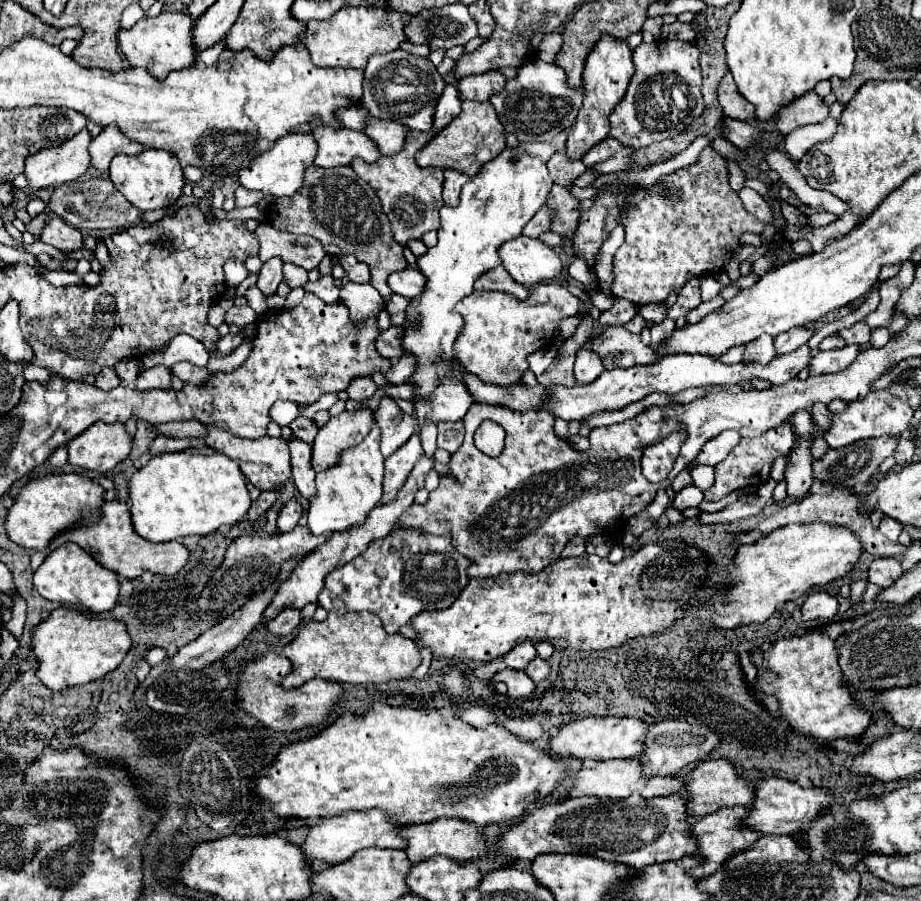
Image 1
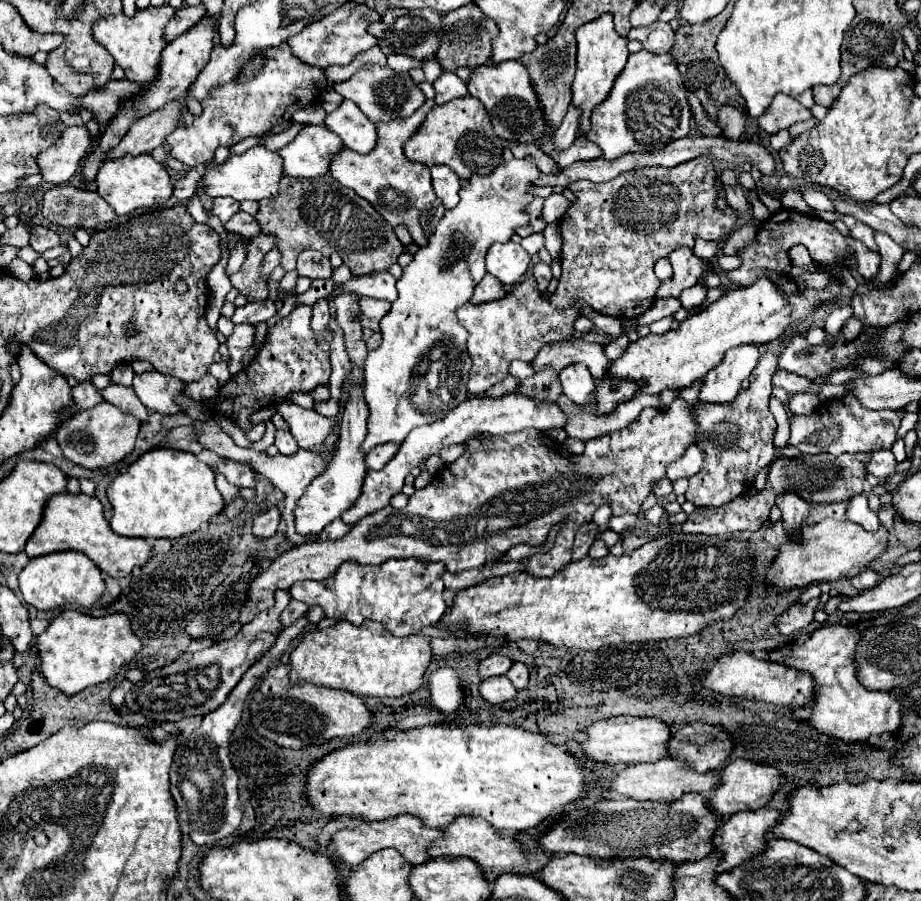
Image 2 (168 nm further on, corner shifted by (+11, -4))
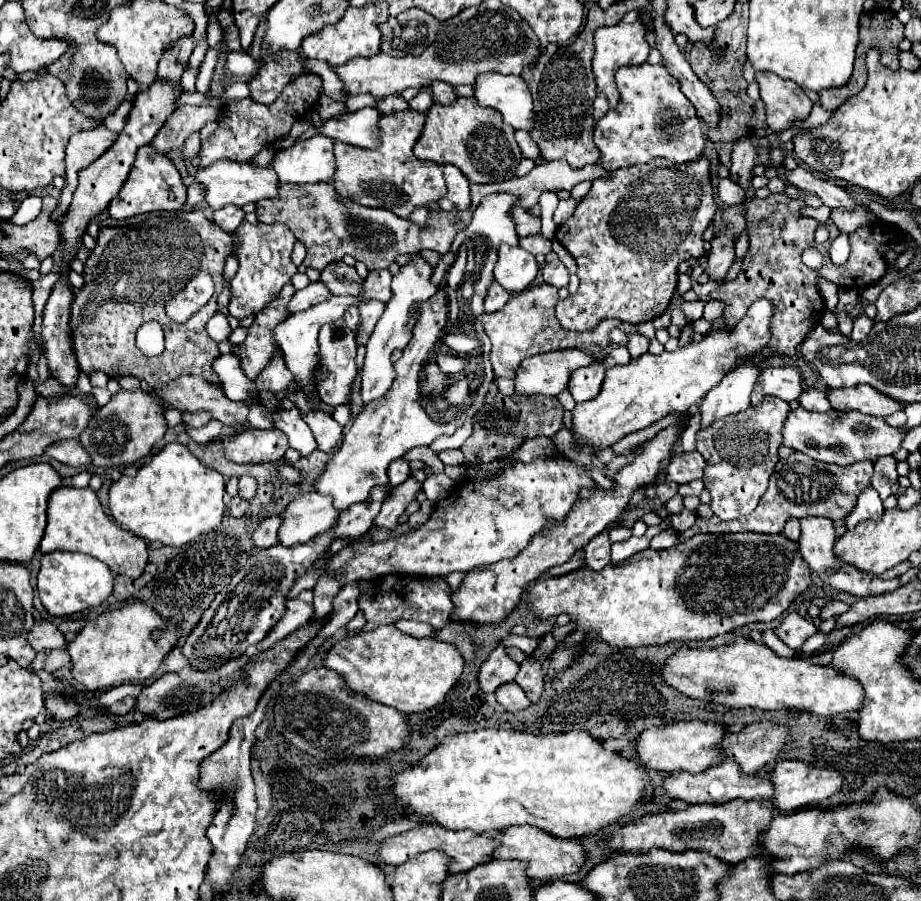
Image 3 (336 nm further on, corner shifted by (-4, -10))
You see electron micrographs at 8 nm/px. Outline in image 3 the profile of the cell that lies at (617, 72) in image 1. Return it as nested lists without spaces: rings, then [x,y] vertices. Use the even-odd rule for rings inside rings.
[[[629,11],[619,25],[615,27],[601,27],[595,31],[595,57],[593,57],[593,73],[597,79],[597,89],[607,95],[609,107],[615,107],[619,101],[619,89],[615,83],[615,73],[623,65],[639,65],[645,63],[649,57],[649,43],[645,39],[645,25],[639,11]]]

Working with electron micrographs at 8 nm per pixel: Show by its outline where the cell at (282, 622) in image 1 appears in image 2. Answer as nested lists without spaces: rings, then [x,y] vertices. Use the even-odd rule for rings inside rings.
[[[290,601],[290,605],[282,611],[280,615],[280,621],[282,621],[282,629],[288,627],[290,623],[296,623],[300,619],[300,615],[304,615],[308,611],[308,605],[306,603],[300,603],[300,601]]]

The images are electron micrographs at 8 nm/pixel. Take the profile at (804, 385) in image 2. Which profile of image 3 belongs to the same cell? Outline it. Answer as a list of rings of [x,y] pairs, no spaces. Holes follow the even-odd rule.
[[[767,367],[757,379],[757,385],[765,397],[781,397],[787,403],[799,397],[803,383],[803,375],[791,367]]]

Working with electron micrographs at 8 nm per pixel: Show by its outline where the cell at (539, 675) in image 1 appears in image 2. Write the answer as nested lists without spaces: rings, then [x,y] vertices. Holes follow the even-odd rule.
[[[514,663],[506,675],[516,685],[516,689],[524,689],[528,685],[530,671],[528,671],[528,665],[526,663]]]

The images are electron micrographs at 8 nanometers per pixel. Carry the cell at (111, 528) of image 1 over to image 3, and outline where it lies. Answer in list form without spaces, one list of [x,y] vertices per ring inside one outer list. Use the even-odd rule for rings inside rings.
[[[57,487],[47,505],[47,527],[45,537],[39,545],[41,553],[51,551],[77,551],[93,555],[95,559],[103,561],[113,573],[139,577],[147,563],[147,543],[141,537],[121,529],[115,525],[103,511],[95,491],[91,487],[77,489],[77,487]]]

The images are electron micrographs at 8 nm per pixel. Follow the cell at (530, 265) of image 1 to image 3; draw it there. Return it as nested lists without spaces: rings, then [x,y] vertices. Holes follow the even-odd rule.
[[[519,245],[499,247],[499,259],[495,265],[495,281],[503,285],[503,289],[507,289],[509,293],[521,293],[533,283],[537,273],[539,273],[539,265],[529,251],[521,249]]]

